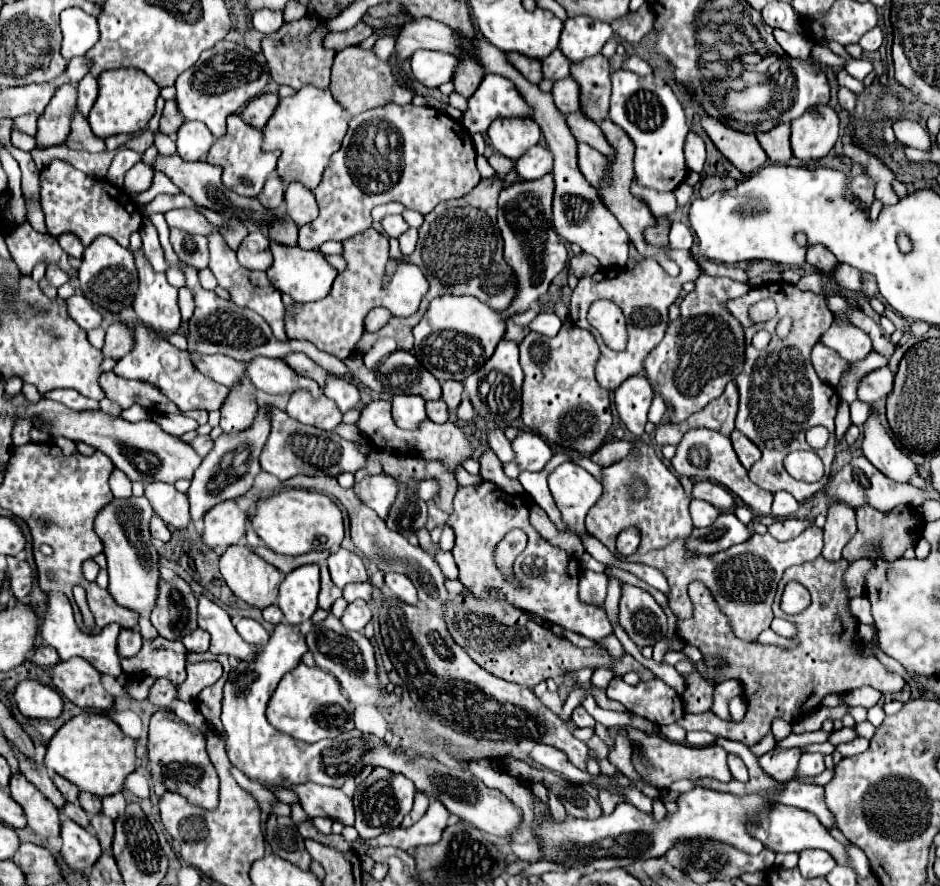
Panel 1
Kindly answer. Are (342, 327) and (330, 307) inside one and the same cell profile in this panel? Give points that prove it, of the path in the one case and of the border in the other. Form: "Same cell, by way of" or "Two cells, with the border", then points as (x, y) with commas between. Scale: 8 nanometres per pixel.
Same cell, by way of (344, 325)

